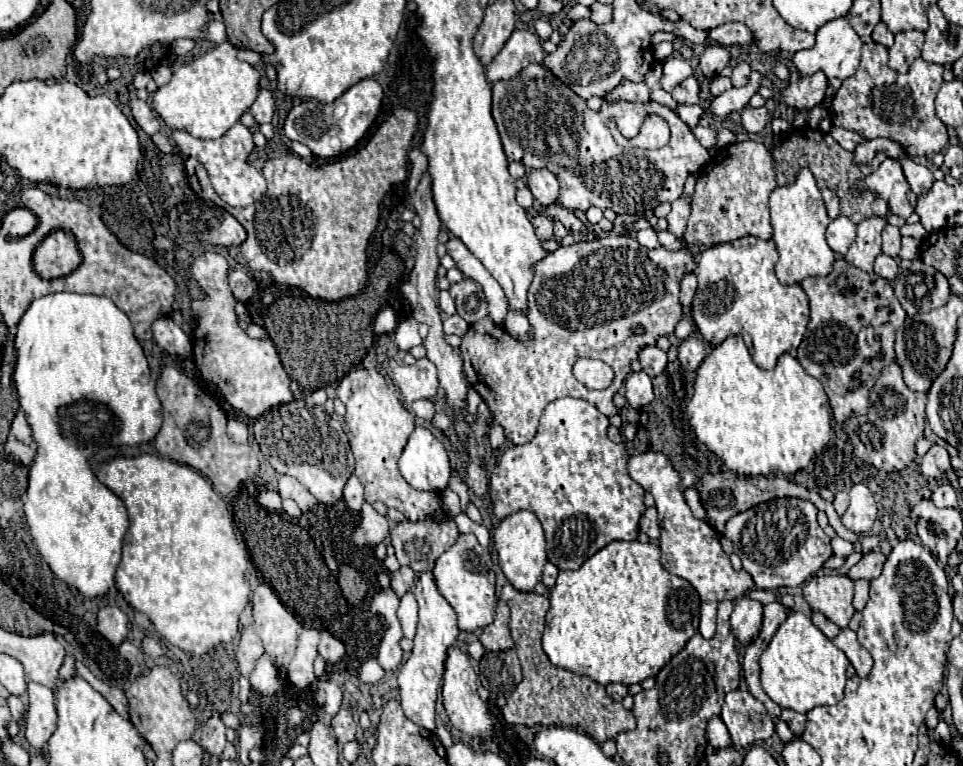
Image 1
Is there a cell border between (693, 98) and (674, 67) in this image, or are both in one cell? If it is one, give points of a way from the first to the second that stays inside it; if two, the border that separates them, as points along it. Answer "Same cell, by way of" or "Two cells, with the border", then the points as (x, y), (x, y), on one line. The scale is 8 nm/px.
Two cells, with the border (671, 93), (677, 86), (679, 86), (679, 84), (683, 83), (683, 80), (686, 80), (687, 78), (689, 78), (689, 76), (695, 75)

